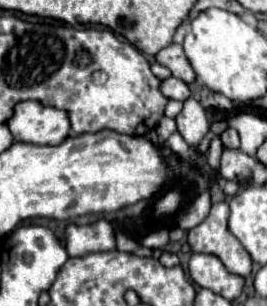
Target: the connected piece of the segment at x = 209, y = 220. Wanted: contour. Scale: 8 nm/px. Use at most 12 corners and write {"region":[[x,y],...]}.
{"region":[[227,202],[195,226],[195,252],[231,274],[251,274],[251,256],[229,232]]}

